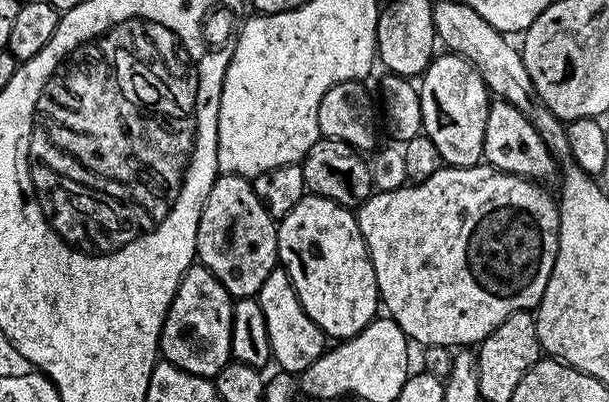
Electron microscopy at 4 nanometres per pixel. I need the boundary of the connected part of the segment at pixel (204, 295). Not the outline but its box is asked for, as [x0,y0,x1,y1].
[161,264,234,379]

